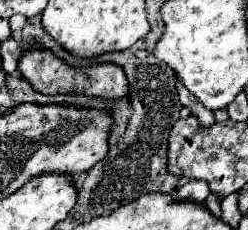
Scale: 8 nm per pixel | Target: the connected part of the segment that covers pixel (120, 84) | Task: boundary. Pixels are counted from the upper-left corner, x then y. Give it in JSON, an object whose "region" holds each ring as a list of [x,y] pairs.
{"region":[[[34,48],[24,52],[18,70],[24,76],[24,80],[28,80],[30,86],[42,94],[84,94],[84,96],[94,96],[104,100],[118,100],[128,96],[128,82],[124,78],[124,70],[120,70],[120,66],[116,64],[98,64],[98,66],[78,70],[64,64],[52,52]]]}

